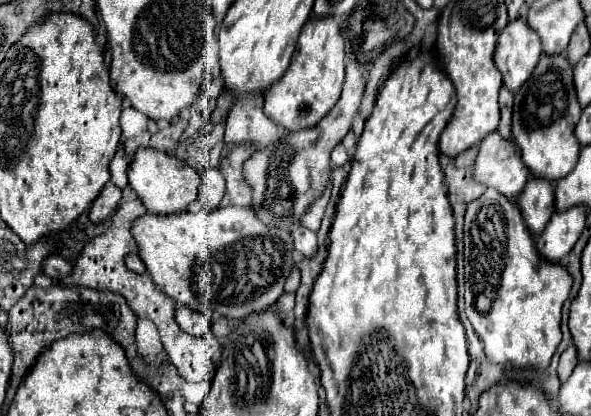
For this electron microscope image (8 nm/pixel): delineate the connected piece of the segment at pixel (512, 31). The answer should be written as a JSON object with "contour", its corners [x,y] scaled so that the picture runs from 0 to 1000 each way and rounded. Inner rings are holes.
{"contour":[[[887,46],[860,55],[846,79],[836,132],[839,156],[853,185],[853,204],[863,209],[863,219],[876,219],[887,190],[900,180],[900,161],[907,161],[914,132],[917,103],[907,75],[893,70]]]}

